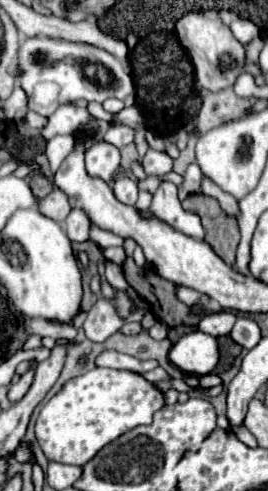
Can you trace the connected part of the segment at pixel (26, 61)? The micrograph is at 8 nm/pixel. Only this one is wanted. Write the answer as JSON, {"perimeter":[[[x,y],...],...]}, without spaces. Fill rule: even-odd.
{"perimeter":[[[33,36],[21,42],[17,60],[17,80],[27,94],[27,108],[43,116],[51,116],[61,104],[77,100],[103,102],[107,96],[123,100],[135,92],[131,72],[123,72],[121,62],[113,54],[91,44]]]}

